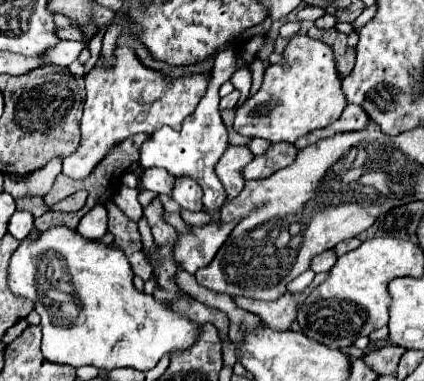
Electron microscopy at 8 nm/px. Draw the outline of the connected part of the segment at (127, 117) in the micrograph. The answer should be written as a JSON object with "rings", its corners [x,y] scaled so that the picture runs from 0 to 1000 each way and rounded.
{"rings":[[[278,123],[269,176],[250,181],[231,160],[226,176],[203,197],[203,270],[198,270],[198,307],[193,307],[193,323],[189,323],[193,375],[189,375],[189,386],[184,386],[179,402],[170,402],[165,412],[146,417],[146,454],[160,459],[160,465],[170,465],[170,470],[198,470],[231,433],[231,423],[274,375],[283,375],[288,365],[297,365],[307,354],[321,354],[321,349],[349,349],[349,354],[358,354],[363,344],[373,344],[387,328],[420,339],[429,328],[429,318],[443,302],[458,297],[467,265],[481,255],[486,228],[491,228],[491,207],[495,207],[495,197],[458,197],[458,202],[434,202],[434,207],[396,213],[377,186],[344,181],[321,155],[321,144],[311,139],[307,123]]]}

